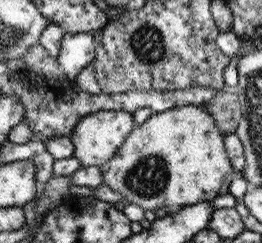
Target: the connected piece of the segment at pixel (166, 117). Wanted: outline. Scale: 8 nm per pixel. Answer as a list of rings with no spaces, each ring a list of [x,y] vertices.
[[[177,105],[168,111],[154,114],[133,128],[113,154],[113,158],[100,167],[103,185],[119,191],[127,199],[127,203],[135,203],[144,210],[151,209],[159,213],[202,201],[211,202],[219,195],[227,194],[234,169],[225,147],[224,136],[213,118],[206,113],[206,109],[199,112],[195,106]]]

